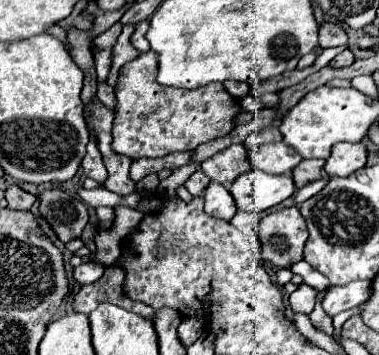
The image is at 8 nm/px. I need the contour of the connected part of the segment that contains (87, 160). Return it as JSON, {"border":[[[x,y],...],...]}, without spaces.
{"border":[[[89,132],[89,144],[87,144],[87,154],[81,162],[81,168],[85,170],[85,174],[93,180],[97,180],[99,184],[103,184],[107,180],[107,168],[103,166],[103,158],[101,152],[97,148],[97,138],[93,136],[95,132]]]}

